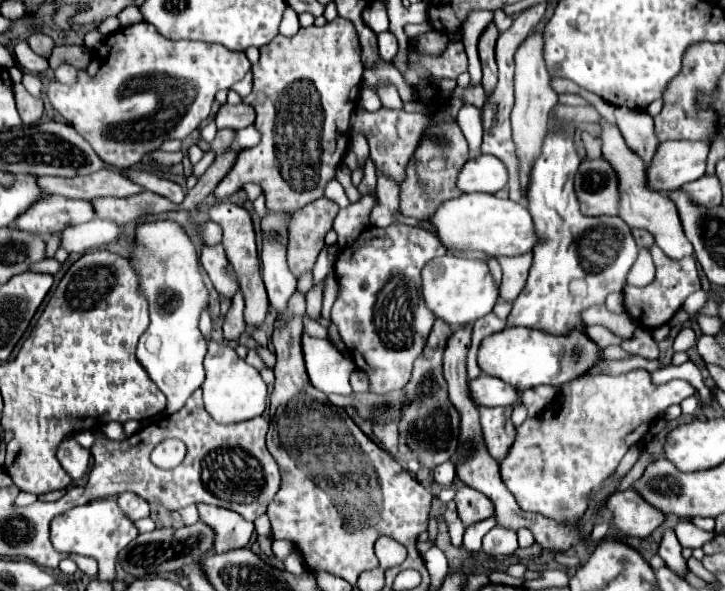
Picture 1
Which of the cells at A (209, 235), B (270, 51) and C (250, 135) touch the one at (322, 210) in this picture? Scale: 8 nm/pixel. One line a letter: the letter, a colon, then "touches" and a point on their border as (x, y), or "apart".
A: apart
B: touches (308, 203)
C: apart

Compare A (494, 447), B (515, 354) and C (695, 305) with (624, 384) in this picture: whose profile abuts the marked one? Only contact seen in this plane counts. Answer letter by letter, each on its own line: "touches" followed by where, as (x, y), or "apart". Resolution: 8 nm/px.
A: touches (510, 447)
B: touches (572, 379)
C: apart

